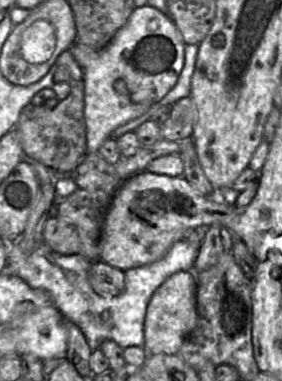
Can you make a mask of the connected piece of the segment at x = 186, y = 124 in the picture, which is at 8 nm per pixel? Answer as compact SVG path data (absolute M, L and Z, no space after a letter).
M185 97L172 105L169 118L160 126L162 139L181 141L192 138L196 122L196 108L191 97Z

